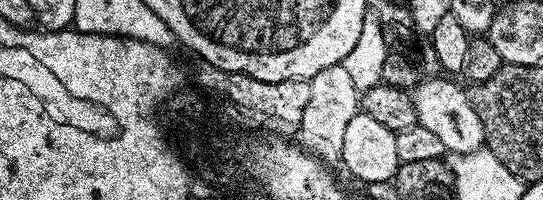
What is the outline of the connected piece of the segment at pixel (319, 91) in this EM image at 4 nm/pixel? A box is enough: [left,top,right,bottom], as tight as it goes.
[299,63,359,165]

